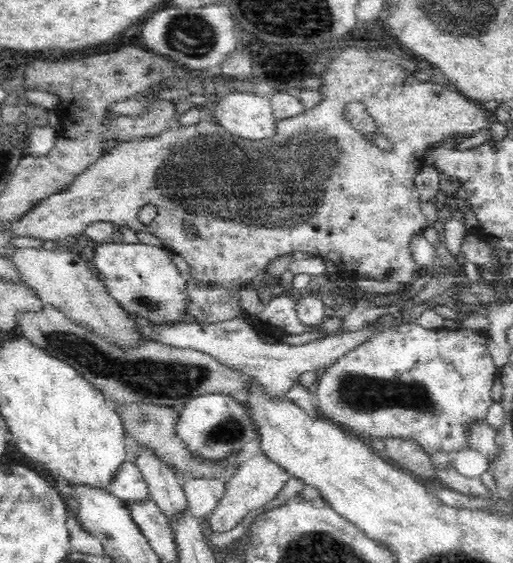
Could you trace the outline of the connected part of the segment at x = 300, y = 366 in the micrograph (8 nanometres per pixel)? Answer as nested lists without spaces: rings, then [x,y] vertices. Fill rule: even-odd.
[[[234,319],[214,324],[192,322],[190,320],[176,321],[170,324],[150,323],[146,326],[136,326],[136,329],[138,329],[138,333],[140,333],[140,336],[144,339],[174,348],[197,350],[214,357],[217,362],[224,364],[227,368],[236,370],[250,378],[254,378],[264,387],[265,393],[268,396],[284,396],[302,374],[315,369],[326,370],[332,367],[337,362],[338,358],[342,358],[347,352],[354,350],[356,346],[368,341],[370,336],[374,335],[374,331],[370,331],[370,324],[368,324],[354,333],[344,333],[343,335],[335,336],[328,335],[327,337],[322,337],[321,339],[310,342],[302,341],[300,345],[288,345],[283,342],[270,343],[258,336],[256,330],[252,329],[252,324],[249,319]]]

